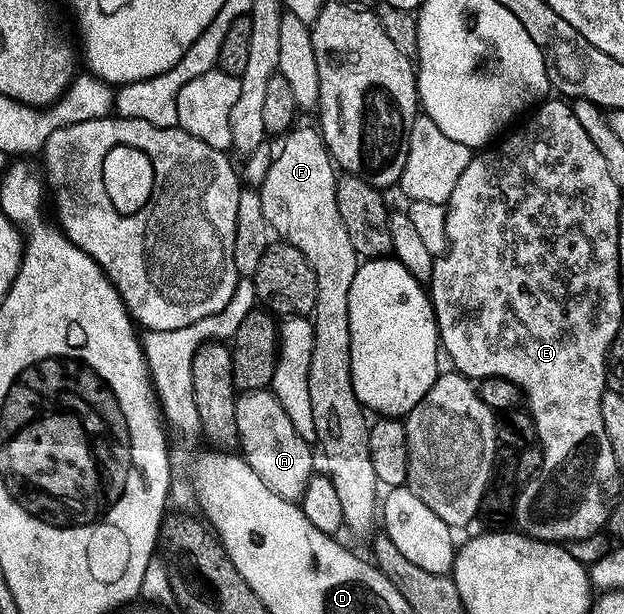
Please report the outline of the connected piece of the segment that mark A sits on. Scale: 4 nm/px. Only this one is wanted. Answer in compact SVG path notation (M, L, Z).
M272 389L246 390L238 397L235 408L235 424L237 425L237 440L240 453L255 472L259 472L262 480L279 496L283 496L288 502L300 503L304 496L304 490L308 486L309 479L314 476L313 450L314 447L299 432L295 432L295 424L283 412L283 404L273 394Z

